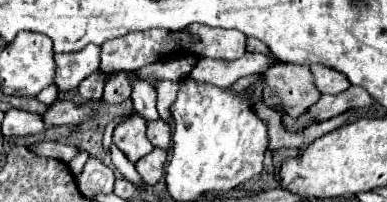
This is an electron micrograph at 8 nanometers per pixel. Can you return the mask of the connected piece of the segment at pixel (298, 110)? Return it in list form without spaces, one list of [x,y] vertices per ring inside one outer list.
[[[277,62],[277,66],[269,66],[261,76],[265,82],[263,104],[269,108],[281,106],[285,116],[299,118],[321,98],[307,64]]]

